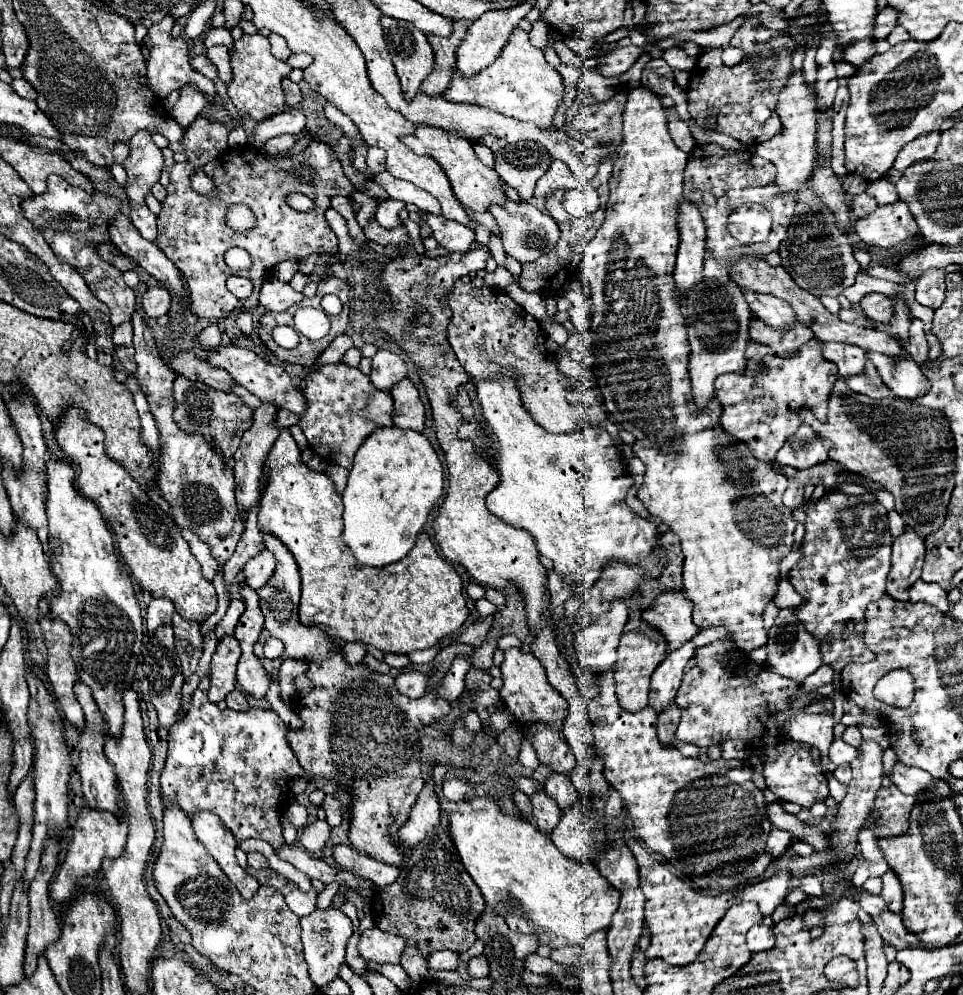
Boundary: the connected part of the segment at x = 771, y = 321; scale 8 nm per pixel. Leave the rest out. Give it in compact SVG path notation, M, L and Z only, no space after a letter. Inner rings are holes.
M744 289L744 297L746 297L752 313L772 327L784 329L796 321L792 307L788 303L784 303L784 299L778 299L774 295L766 295L766 293L748 291L748 289Z

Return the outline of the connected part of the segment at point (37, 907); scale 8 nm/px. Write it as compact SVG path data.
M52 839L52 843L48 843L48 847L44 847L44 859L40 861L40 869L36 871L36 877L28 887L28 893L30 893L30 929L28 929L28 937L26 937L26 957L24 957L24 975L26 977L30 977L36 971L38 955L46 951L48 943L54 943L60 937L58 919L56 919L56 913L50 905L50 895L48 895L48 885L50 885L50 879L56 871L56 865L58 865L58 853L60 853L60 841Z

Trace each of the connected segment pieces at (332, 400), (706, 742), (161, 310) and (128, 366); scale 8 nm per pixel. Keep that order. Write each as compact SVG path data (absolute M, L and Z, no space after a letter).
M324 365L306 377L304 397L308 401L306 413L300 417L300 427L315 453L346 469L352 467L354 455L364 439L380 429L392 425L392 397L388 391L376 391L370 377L348 365Z
M726 641L696 649L696 667L684 675L684 683L676 697L676 705L682 711L676 739L696 747L720 745L720 741L726 739L748 741L758 751L764 747L764 753L768 755L764 763L764 779L770 791L804 809L812 807L816 801L824 801L828 797L826 775L812 761L810 753L800 749L800 743L792 741L782 729L786 719L810 711L814 695L800 693L800 685L774 673L766 665L754 665L748 659L738 667L726 663L726 651L732 645L732 641Z
M148 287L148 291L142 297L144 313L152 319L158 319L168 313L170 309L170 295L164 287Z
M118 347L118 349L116 349L116 353L118 353L116 357L118 357L118 361L122 363L122 367L134 375L134 373L136 373L136 363L134 363L134 347Z

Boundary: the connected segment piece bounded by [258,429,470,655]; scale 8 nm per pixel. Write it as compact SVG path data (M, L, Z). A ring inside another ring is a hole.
M288 429L280 431L280 437L272 445L268 459L264 463L268 471L268 485L262 493L262 507L258 513L258 525L262 533L276 535L294 555L300 577L302 577L302 597L298 617L304 625L320 627L328 637L342 641L360 641L364 645L374 645L382 653L408 655L416 649L434 647L446 635L454 633L468 619L470 609L462 593L462 579L456 569L446 563L434 549L430 537L420 533L416 537L416 547L400 559L398 563L370 569L360 565L352 551L342 541L342 499L336 493L332 481L316 471L310 471L302 459L300 449L296 447L294 437Z

